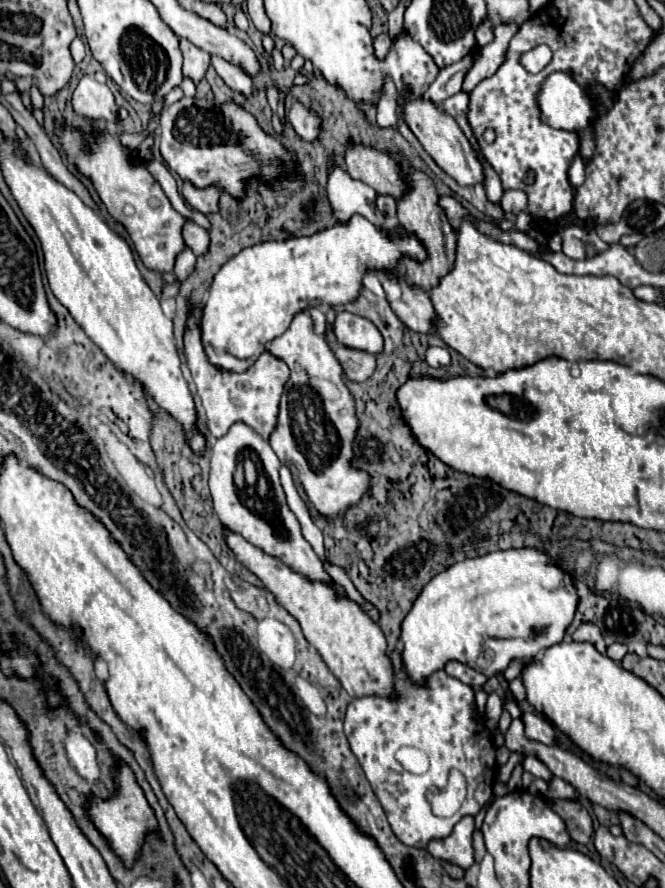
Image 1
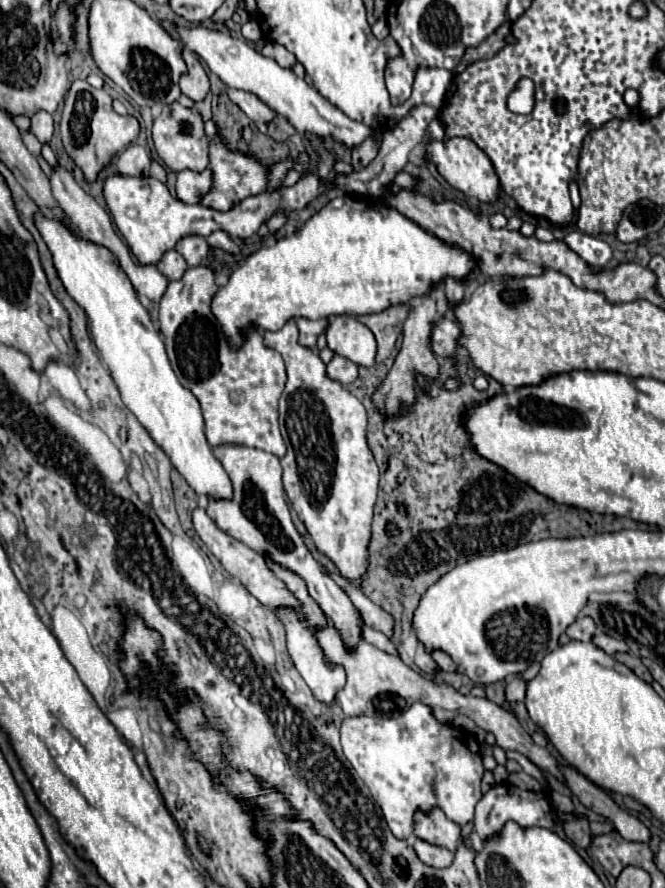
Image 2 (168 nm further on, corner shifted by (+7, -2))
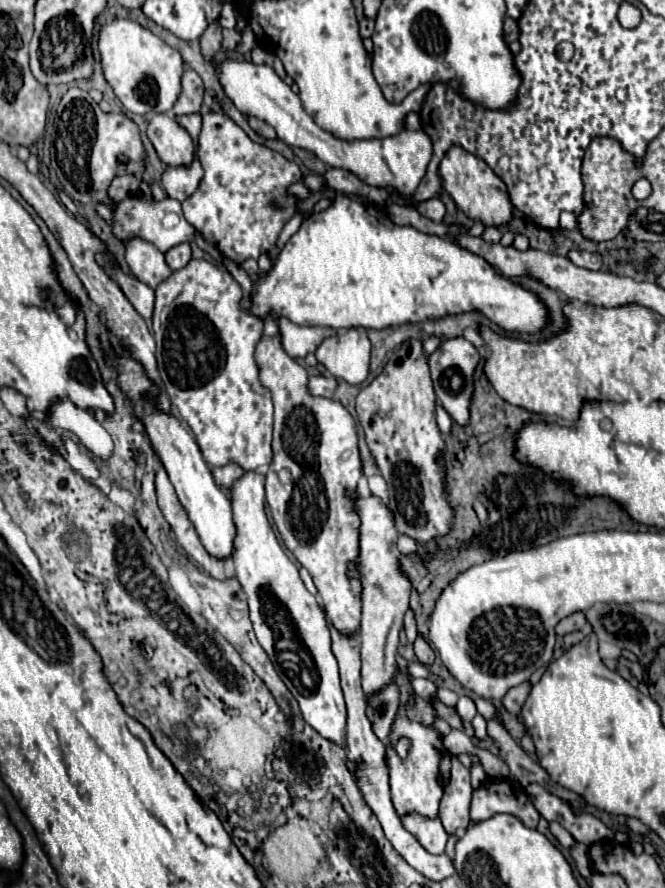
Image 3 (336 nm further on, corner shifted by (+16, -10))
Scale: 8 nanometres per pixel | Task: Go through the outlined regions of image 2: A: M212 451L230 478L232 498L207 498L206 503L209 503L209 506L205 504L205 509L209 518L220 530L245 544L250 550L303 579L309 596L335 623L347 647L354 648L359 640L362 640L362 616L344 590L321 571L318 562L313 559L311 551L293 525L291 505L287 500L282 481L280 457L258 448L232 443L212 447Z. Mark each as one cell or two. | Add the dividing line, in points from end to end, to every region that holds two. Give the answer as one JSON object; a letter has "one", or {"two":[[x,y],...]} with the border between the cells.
{"A":"one"}

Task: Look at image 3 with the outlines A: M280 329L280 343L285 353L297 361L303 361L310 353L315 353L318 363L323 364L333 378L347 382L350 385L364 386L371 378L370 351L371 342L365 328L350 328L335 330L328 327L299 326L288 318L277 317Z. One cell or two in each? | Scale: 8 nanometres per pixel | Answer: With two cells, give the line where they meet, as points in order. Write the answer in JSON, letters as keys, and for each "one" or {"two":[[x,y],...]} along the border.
{"A":{"two":[[336,330],[317,346],[315,352]]}}

